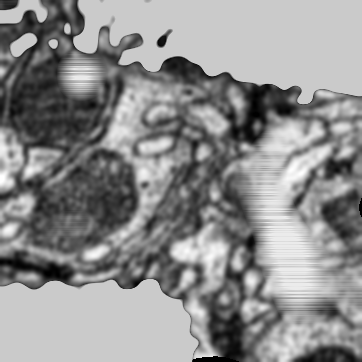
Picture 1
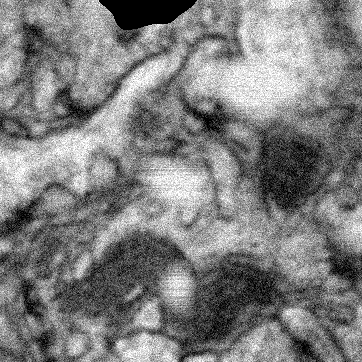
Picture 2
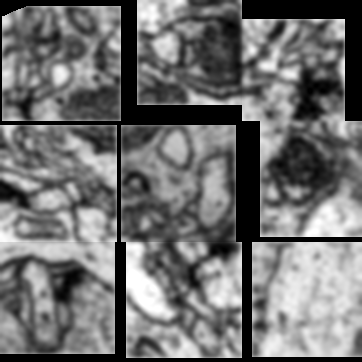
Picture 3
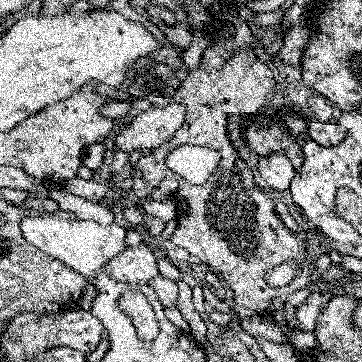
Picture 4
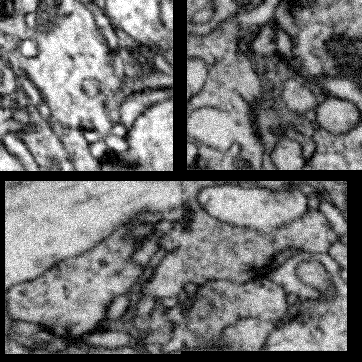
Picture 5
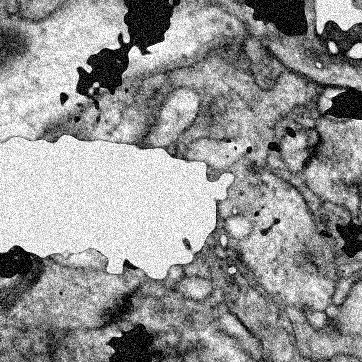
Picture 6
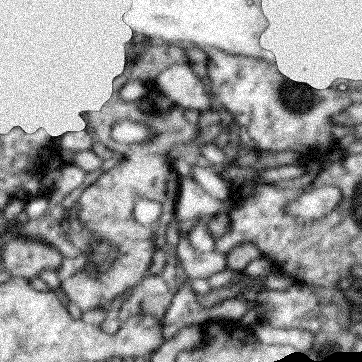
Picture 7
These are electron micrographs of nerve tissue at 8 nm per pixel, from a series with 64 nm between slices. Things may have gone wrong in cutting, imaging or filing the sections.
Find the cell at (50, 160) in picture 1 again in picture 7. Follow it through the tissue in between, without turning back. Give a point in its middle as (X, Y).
(78, 138)

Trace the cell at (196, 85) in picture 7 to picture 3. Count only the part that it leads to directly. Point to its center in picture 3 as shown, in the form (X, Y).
(214, 200)

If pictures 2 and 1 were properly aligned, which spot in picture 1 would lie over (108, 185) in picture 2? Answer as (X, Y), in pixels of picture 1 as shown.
(176, 226)

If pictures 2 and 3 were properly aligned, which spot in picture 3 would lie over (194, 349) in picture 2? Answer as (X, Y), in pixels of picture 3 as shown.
(202, 6)

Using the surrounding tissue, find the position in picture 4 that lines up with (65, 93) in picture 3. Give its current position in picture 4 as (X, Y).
(273, 265)

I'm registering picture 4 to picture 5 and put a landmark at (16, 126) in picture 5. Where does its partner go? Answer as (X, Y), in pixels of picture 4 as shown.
(197, 313)

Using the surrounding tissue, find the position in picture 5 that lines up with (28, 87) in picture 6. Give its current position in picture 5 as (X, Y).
(39, 220)

